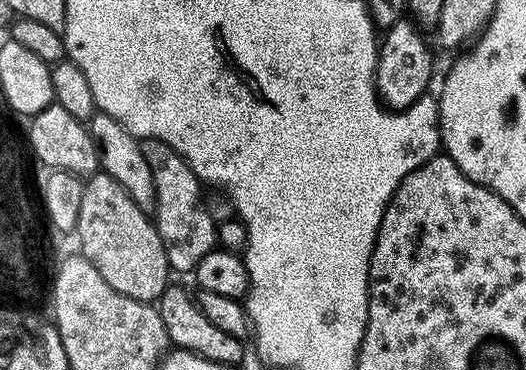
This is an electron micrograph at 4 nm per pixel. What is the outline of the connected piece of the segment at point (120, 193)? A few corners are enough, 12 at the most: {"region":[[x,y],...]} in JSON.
{"region":[[97,172],[78,212],[102,280],[155,303],[170,284],[155,221]]}

